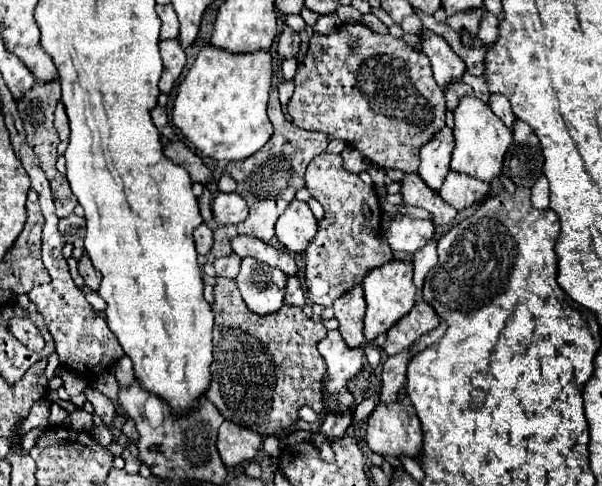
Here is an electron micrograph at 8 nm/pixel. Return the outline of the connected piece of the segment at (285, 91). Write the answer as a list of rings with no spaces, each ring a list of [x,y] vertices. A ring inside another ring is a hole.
[[[284,81],[284,83],[280,83],[278,93],[280,93],[280,103],[282,103],[282,113],[284,113],[284,117],[288,117],[288,121],[292,121],[292,117],[288,113],[288,103],[290,103],[290,97],[294,95],[294,85],[290,81]]]

